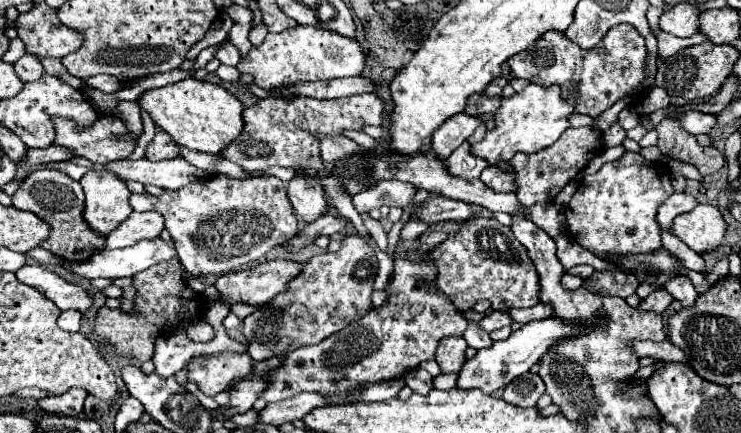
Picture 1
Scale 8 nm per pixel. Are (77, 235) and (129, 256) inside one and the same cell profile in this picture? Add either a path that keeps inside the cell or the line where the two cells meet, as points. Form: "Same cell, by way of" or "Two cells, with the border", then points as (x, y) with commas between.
Two cells, with the border (65, 261), (80, 263), (81, 261), (91, 259), (96, 252), (103, 251), (106, 248)

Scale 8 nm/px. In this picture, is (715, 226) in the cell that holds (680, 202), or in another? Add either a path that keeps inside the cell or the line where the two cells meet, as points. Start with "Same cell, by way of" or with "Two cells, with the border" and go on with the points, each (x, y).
Two cells, with the border (670, 230), (670, 226), (672, 225), (673, 219), (676, 219), (677, 215), (682, 215), (683, 213), (688, 213), (689, 211), (692, 211), (698, 204)

